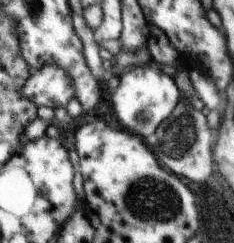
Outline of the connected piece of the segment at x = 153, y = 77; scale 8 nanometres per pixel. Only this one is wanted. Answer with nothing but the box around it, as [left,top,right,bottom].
[109,62,183,139]

